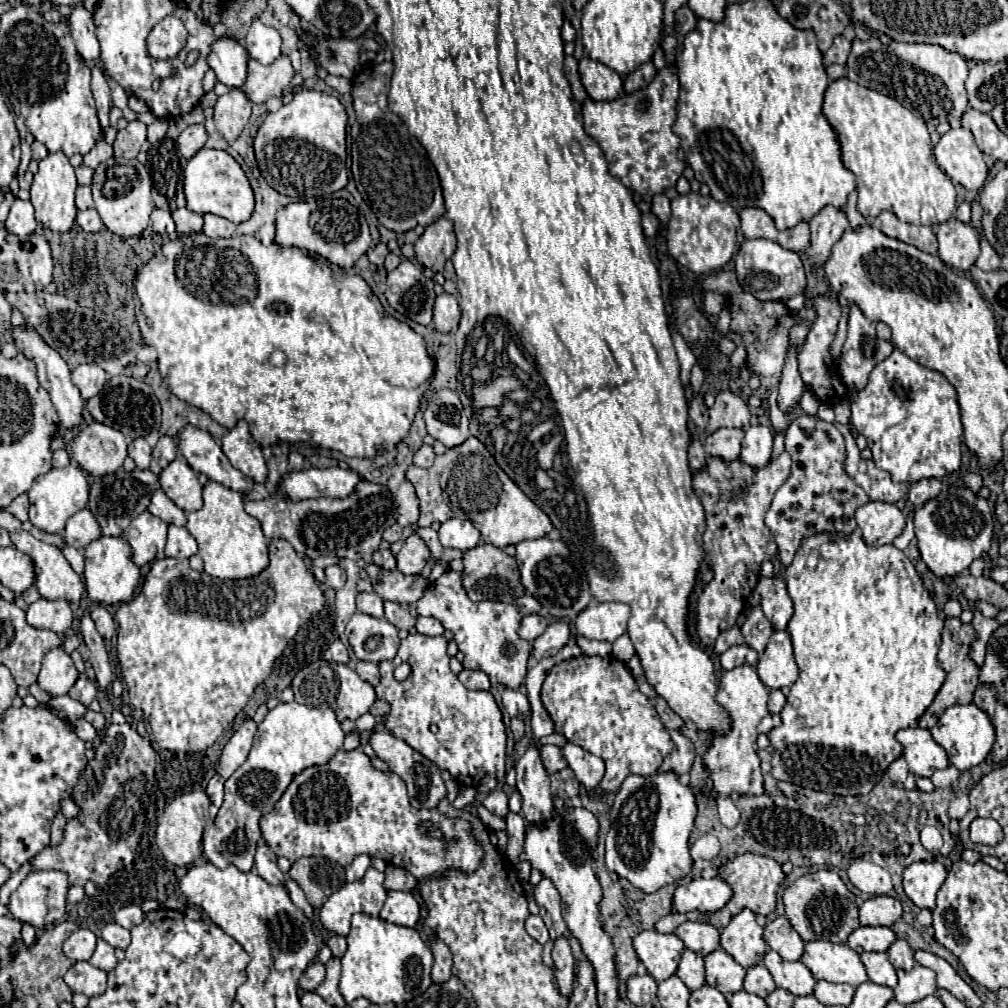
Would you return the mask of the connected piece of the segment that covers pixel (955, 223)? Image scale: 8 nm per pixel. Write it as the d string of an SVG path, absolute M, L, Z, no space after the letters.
M956 217L938 225L938 257L956 271L968 271L980 255L978 231Z

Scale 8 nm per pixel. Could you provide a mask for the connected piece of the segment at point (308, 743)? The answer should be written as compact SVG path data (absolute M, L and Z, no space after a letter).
M278 703L258 725L254 745L248 759L232 773L224 785L224 803L214 819L214 843L204 847L204 855L216 867L236 865L240 871L250 871L254 865L256 845L262 839L260 817L270 813L288 789L290 781L312 765L328 763L342 747L344 731L332 709L318 709L292 703Z

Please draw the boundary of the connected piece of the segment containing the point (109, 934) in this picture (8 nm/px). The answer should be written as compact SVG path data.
M108 923L104 925L102 929L102 935L100 935L106 943L110 943L112 947L120 947L120 949L126 949L130 945L130 931L120 927L118 923Z

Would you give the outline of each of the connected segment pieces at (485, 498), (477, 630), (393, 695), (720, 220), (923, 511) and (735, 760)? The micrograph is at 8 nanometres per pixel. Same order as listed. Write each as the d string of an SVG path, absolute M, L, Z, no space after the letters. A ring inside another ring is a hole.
M468 437L462 445L438 455L430 469L410 465L406 479L416 487L416 495L420 499L420 527L430 527L434 521L444 523L452 517L468 519L476 525L484 543L500 549L518 545L526 539L546 537L554 529L548 515L514 485L476 437Z
M446 571L424 591L422 599L412 603L414 617L434 617L444 629L454 633L454 641L458 649L466 655L464 669L480 669L484 671L492 685L502 683L508 689L518 689L526 677L526 661L532 651L532 643L518 637L518 627L522 615L514 605L504 603L472 603L462 589L460 573Z
M414 633L402 639L394 659L380 663L382 679L376 687L376 697L390 703L386 727L440 769L448 769L464 787L478 787L486 775L504 781L506 727L502 723L502 713L490 691L470 691L458 681L450 671L446 645L448 641L444 637L424 637ZM400 663L410 663L412 667L412 673L402 683L392 675ZM432 723L438 727L436 733L430 731Z
M690 191L688 195L678 195L672 199L672 217L666 231L666 247L670 257L680 265L692 269L698 275L720 271L738 251L736 241L738 231L738 213L732 205L716 201L714 197L704 197Z
M952 483L932 501L926 501L920 509L916 509L914 529L922 561L938 577L960 575L972 565L974 559L984 557L990 551L994 523L994 511L986 499L978 497L974 491L960 483Z
M742 665L722 673L716 701L730 715L730 729L724 735L714 735L712 745L702 757L710 779L710 785L706 787L704 795L724 799L728 799L732 793L760 795L764 793L764 777L760 771L760 757L756 753L756 737L758 737L756 727L768 715L768 689L756 675L754 667Z

